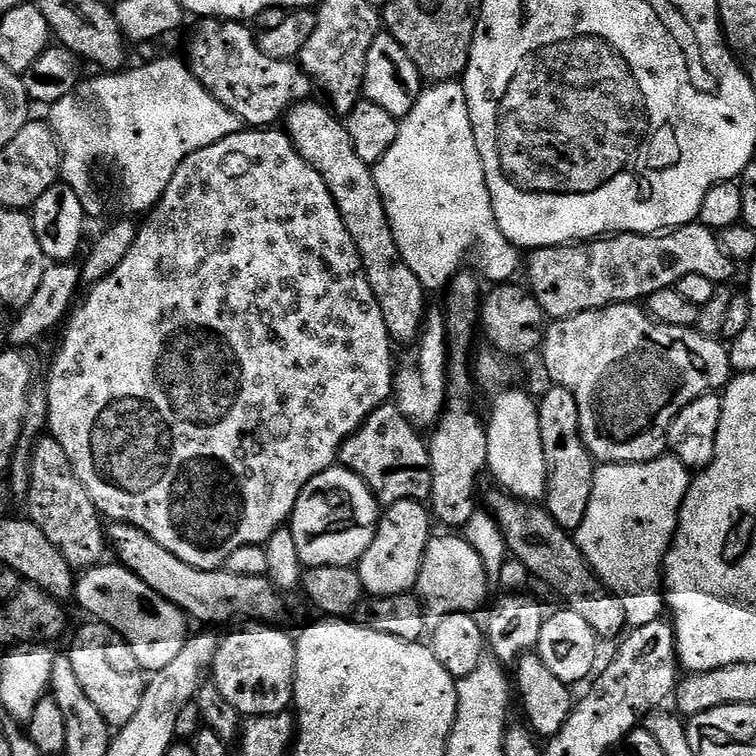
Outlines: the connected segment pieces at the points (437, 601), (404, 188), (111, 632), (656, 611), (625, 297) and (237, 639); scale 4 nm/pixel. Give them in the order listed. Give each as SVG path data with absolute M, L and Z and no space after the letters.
M433 535L426 546L422 570L418 574L418 582L414 589L415 595L420 597L425 613L432 618L459 612L479 613L479 608L483 609L489 603L490 581L486 574L486 566L482 566L478 550L474 550L474 546L470 546L470 542L465 540L463 535L444 535L448 536Z
M436 82L425 87L416 100L414 110L400 120L398 138L394 146L374 166L378 194L386 206L388 221L398 242L398 250L414 270L418 282L429 293L447 289L452 277L465 267L464 259L473 252L480 263L479 271L488 282L508 282L522 268L522 252L502 234L496 221L492 195L486 186L486 170L474 138L470 110L466 102L464 85L460 82Z
M87 622L76 632L72 640L72 649L66 655L74 665L74 674L82 690L86 690L90 702L106 718L106 722L114 729L124 728L134 714L138 714L138 706L142 706L142 694L146 676L136 663L134 653L127 640L117 630L99 622Z
M665 454L656 460L645 464L600 464L594 474L594 482L590 490L590 502L586 506L586 518L582 518L582 526L575 529L574 539L582 550L582 554L590 562L590 566L600 575L600 580L611 590L614 595L626 606L626 618L632 628L646 626L646 622L661 619L666 612L666 596L662 591L664 586L664 559L668 556L668 549L672 547L672 539L676 536L676 524L680 520L680 508L688 493L690 483L690 469L671 454Z
M693 222L673 228L663 234L613 234L607 238L593 238L587 242L559 244L549 248L533 248L526 256L527 287L538 298L545 317L561 320L586 310L605 308L611 304L644 302L650 294L663 288L674 288L686 274L702 274L716 285L729 283L738 268L737 261L720 245L720 237L705 224Z
M248 622L237 632L220 640L216 661L210 669L222 698L240 712L241 717L255 718L287 712L293 707L292 691L296 677L296 641L282 629L268 622Z

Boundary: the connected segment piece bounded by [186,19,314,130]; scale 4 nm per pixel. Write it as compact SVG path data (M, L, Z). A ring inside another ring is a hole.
M201 19L200 24L192 32L192 41L188 44L188 56L186 63L192 69L194 78L202 82L202 86L226 110L233 112L249 129L264 130L269 126L276 124L285 119L288 115L288 109L293 104L300 103L301 100L307 100L313 95L314 81L304 72L299 63L291 60L279 60L270 58L260 49L259 39L254 35L247 23L237 22L234 20L206 20Z

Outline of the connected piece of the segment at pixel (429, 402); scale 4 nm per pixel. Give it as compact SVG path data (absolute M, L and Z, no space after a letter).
M443 311L427 313L420 339L415 341L407 349L404 361L399 361L398 367L394 372L394 403L400 407L402 414L411 424L416 425L417 429L428 430L440 419L440 413L445 411L446 397L448 395L448 330L446 327L446 316Z

